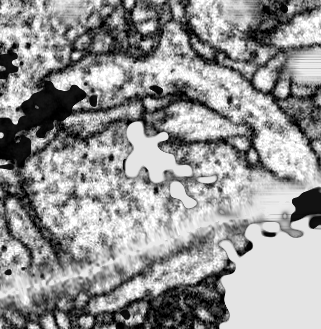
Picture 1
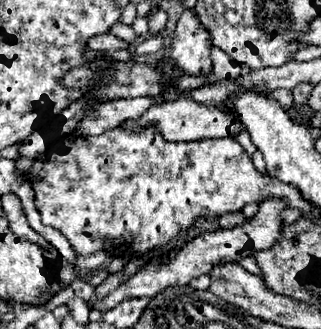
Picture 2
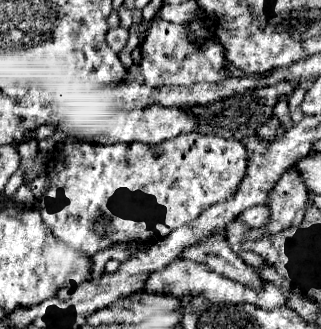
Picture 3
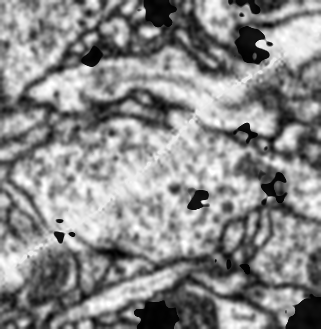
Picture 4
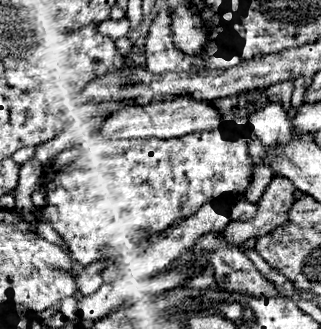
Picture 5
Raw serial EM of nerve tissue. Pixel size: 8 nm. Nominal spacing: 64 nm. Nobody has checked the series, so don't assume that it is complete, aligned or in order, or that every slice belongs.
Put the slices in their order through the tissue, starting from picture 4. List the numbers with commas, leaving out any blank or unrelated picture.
4, 1, 2, 5, 3

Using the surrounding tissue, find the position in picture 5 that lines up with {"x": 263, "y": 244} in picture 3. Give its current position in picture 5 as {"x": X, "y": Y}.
{"x": 259, "y": 238}

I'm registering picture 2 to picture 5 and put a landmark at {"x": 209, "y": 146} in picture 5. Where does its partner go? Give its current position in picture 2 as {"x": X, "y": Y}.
{"x": 203, "y": 151}

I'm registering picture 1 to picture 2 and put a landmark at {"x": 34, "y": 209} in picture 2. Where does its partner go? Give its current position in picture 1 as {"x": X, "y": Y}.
{"x": 37, "y": 210}

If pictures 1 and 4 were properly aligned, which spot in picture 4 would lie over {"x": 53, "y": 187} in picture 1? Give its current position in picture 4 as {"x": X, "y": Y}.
{"x": 55, "y": 189}

